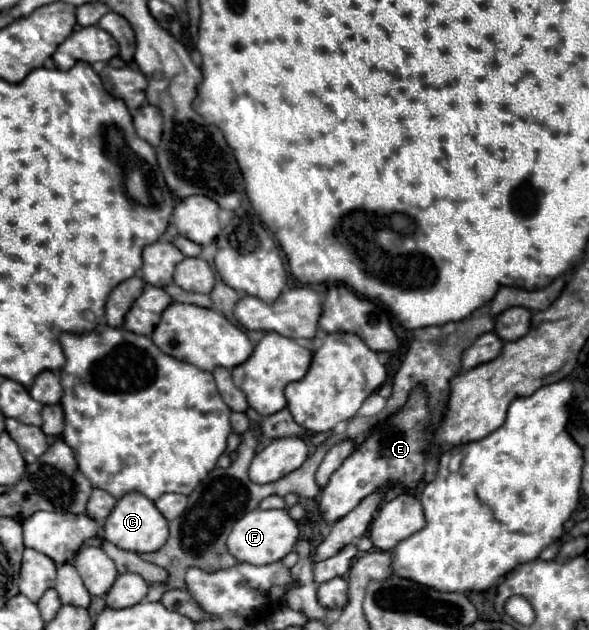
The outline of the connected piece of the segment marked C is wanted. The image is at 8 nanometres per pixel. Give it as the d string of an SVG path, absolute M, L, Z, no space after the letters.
M132 492L132 496L122 496L116 502L116 508L104 522L102 538L122 550L130 550L138 554L156 552L168 540L168 522L164 520L164 516L160 516L160 510L154 506L152 500L148 500L146 496L136 496L136 492Z

